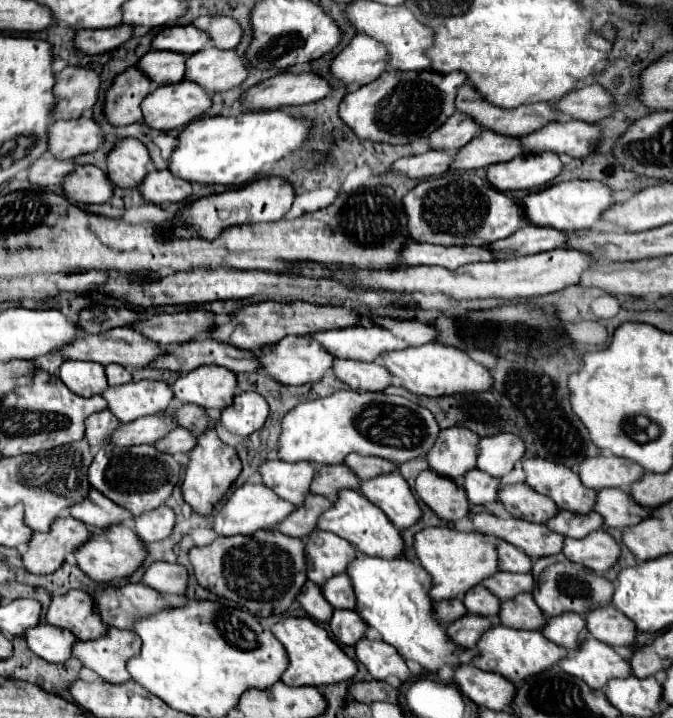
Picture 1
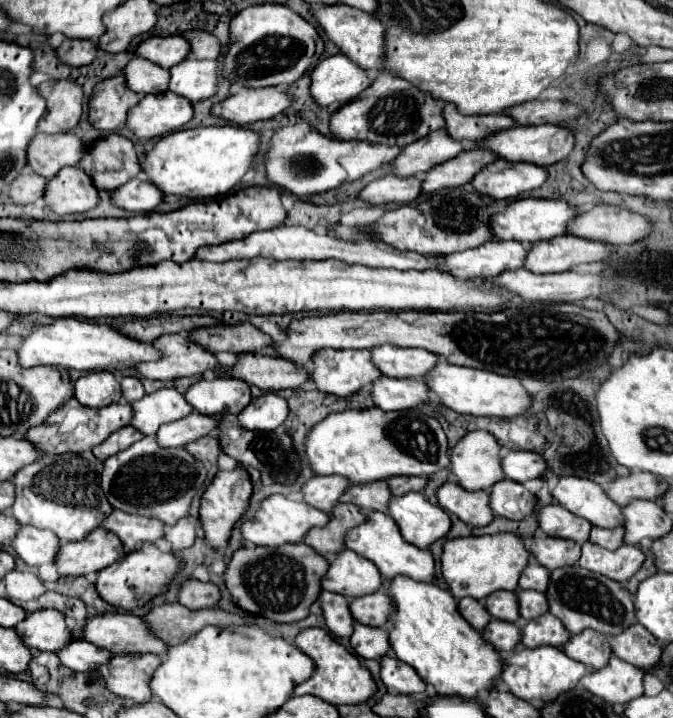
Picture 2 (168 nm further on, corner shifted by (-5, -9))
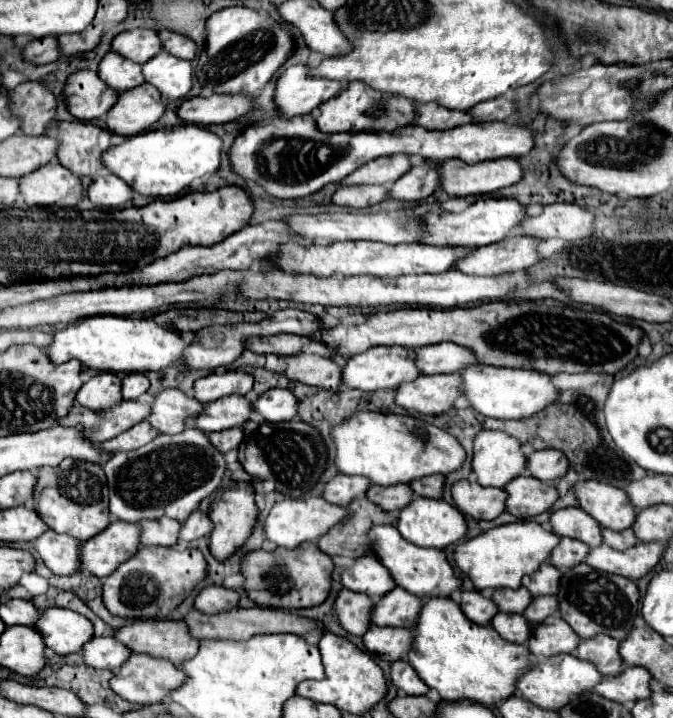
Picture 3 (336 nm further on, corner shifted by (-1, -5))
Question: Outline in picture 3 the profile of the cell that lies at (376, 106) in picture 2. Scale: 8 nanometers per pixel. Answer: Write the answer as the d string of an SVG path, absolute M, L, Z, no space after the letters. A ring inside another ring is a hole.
M349 82L333 96L333 100L327 100L325 104L319 106L319 116L317 116L317 128L321 132L333 134L333 132L393 132L401 126L413 124L415 118L415 108L413 102L395 96L395 94L383 94L379 90L369 88L363 82Z

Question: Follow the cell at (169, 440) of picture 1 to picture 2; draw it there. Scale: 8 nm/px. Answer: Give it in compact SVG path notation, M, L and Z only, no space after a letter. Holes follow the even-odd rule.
M203 436L201 440L189 442L187 446L183 446L189 454L193 454L197 460L201 460L203 464L215 466L217 464L217 456L219 456L219 440L215 436Z

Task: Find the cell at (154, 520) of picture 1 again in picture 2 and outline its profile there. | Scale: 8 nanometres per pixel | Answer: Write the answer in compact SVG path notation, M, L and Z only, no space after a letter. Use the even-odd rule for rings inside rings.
M183 516L177 524L165 528L165 536L163 538L171 544L173 550L185 550L185 548L193 546L197 526L199 526L199 520L195 520L191 516Z

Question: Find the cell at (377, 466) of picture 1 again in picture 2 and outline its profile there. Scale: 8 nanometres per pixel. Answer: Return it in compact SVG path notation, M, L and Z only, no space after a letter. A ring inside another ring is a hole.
M391 476L385 480L389 484L389 490L393 492L393 496L399 496L399 494L405 494L405 492L421 492L427 478L423 476Z

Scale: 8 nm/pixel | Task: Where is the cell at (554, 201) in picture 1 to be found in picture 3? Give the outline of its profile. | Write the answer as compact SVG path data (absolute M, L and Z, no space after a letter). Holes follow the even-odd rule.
M479 198L469 204L463 212L447 212L439 206L433 206L425 214L425 228L429 228L429 236L425 236L425 244L457 244L463 248L479 248L505 238L507 232L515 230L521 220L525 220L525 208L517 200L509 198Z

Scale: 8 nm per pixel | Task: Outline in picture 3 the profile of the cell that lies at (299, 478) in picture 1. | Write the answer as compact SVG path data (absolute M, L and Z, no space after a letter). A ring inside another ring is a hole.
M337 474L331 482L327 482L323 498L337 506L349 506L351 500L355 500L357 496L365 496L369 486L371 486L371 482L365 476Z

